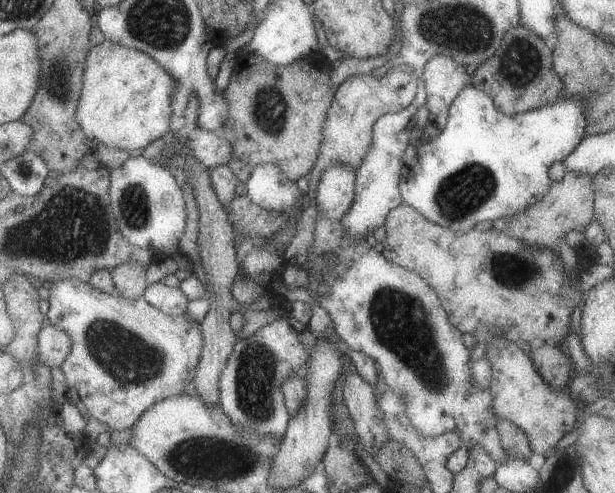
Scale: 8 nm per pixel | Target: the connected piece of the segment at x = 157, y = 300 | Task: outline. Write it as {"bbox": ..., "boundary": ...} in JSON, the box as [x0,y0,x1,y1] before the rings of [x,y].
{"bbox":[143,282,189,316],"boundary":[[[159,282],[147,285],[143,299],[166,316],[185,314],[189,303],[189,300],[178,288],[166,287]]]}

